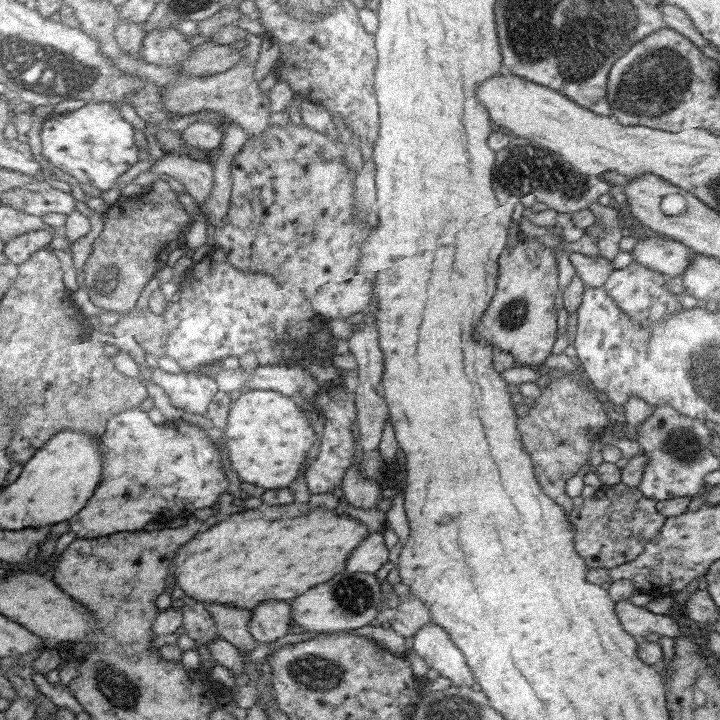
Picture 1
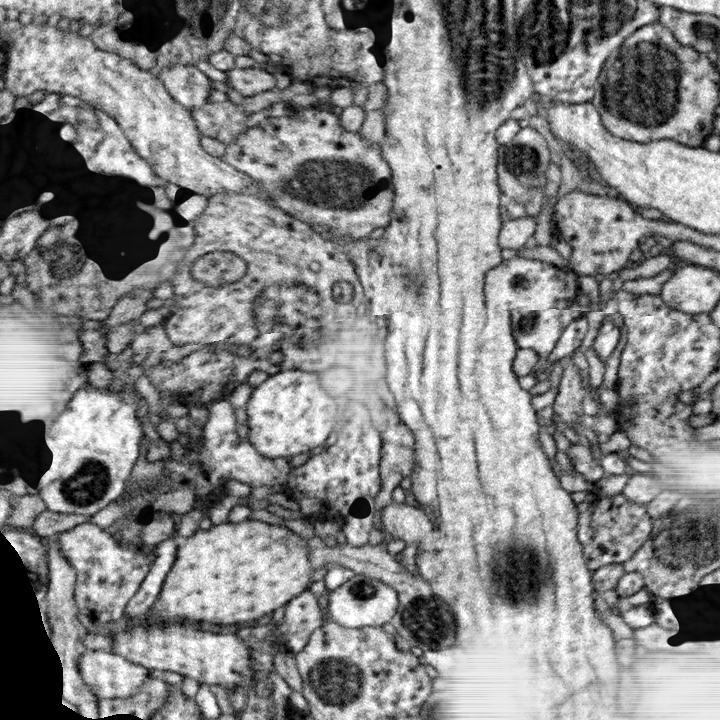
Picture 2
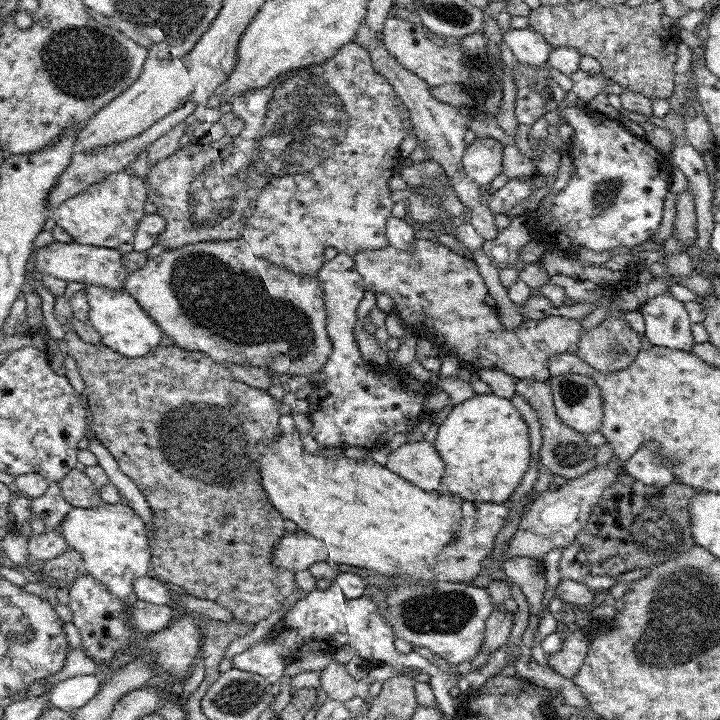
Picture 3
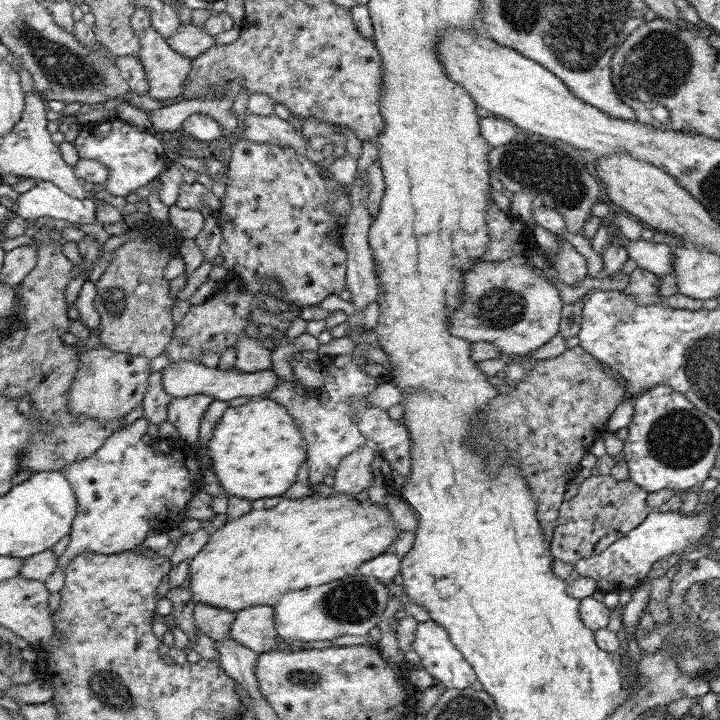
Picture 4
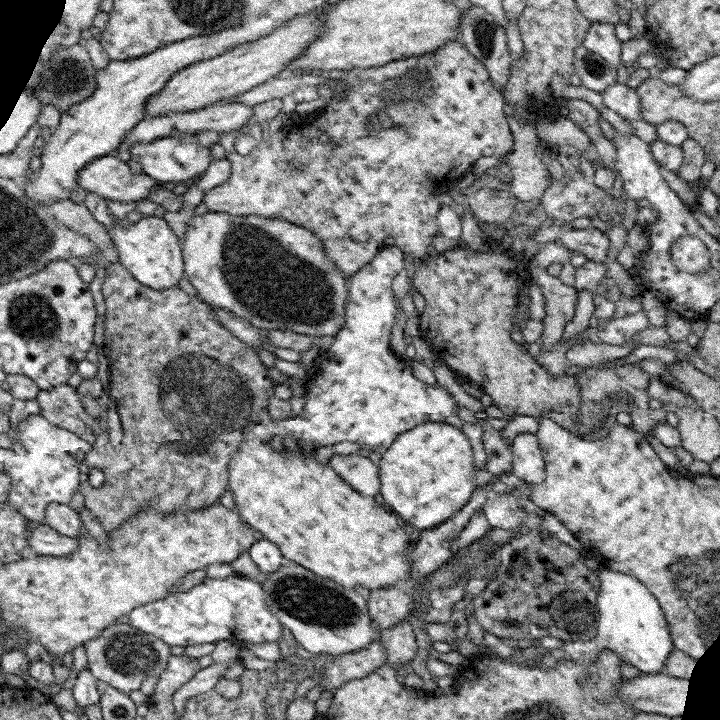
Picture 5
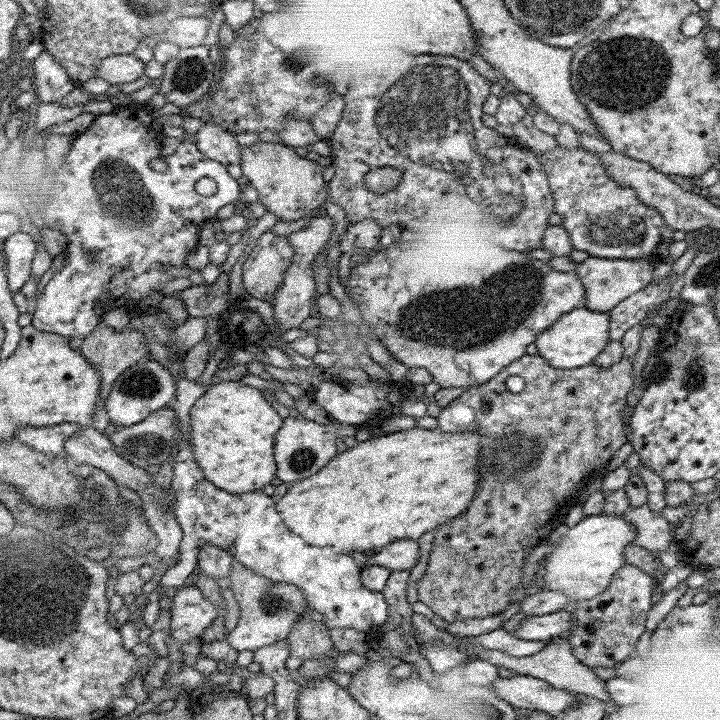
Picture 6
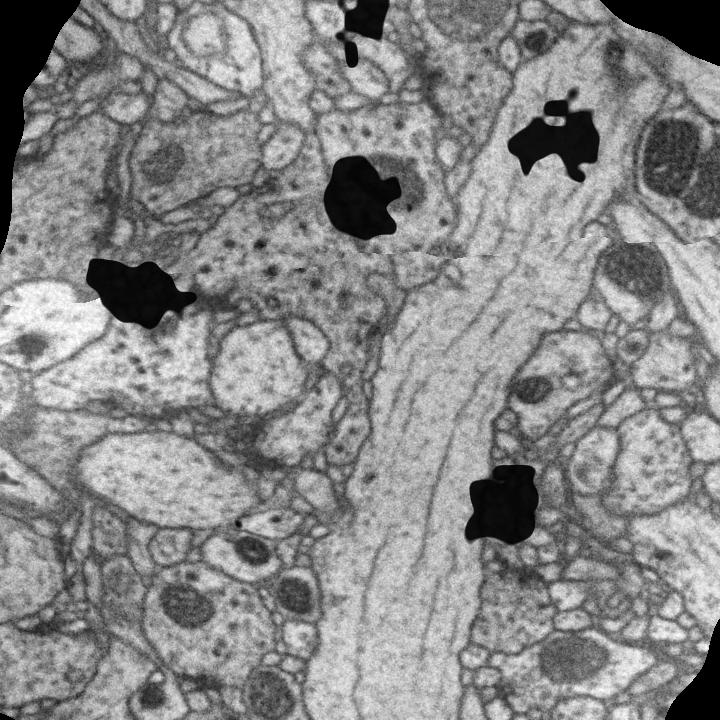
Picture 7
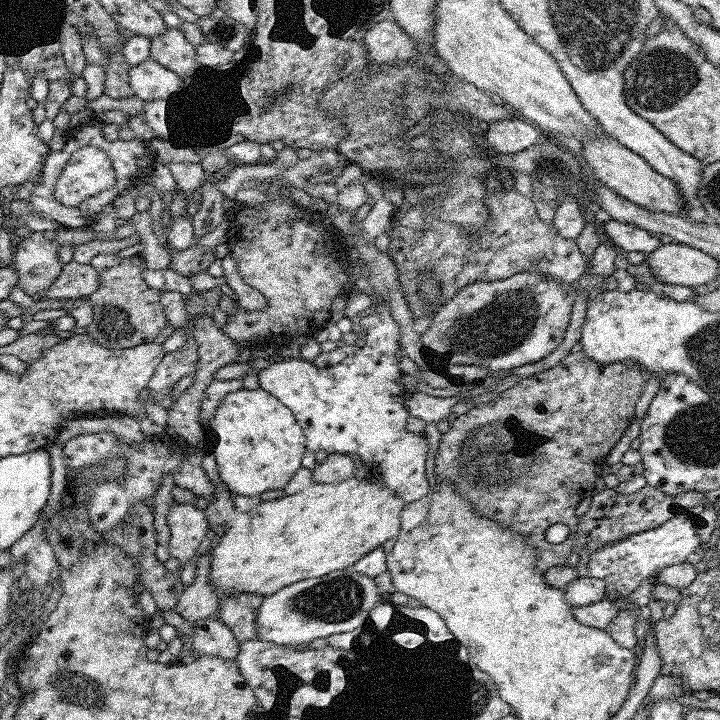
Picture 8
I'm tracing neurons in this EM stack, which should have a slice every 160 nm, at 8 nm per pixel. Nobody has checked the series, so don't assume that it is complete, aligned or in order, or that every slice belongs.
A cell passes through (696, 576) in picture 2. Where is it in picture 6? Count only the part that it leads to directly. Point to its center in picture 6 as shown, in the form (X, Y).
(585, 559)

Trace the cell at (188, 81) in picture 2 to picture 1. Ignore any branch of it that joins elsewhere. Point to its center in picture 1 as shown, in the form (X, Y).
(165, 48)

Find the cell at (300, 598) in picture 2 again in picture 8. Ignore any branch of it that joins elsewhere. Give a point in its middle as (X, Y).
(239, 611)

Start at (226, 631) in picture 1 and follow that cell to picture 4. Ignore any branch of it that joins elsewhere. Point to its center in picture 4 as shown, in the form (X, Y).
(215, 623)

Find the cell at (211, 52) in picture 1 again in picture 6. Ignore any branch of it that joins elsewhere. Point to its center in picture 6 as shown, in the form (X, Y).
(85, 23)

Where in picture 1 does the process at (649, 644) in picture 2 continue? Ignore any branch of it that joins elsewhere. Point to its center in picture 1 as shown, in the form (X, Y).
(638, 622)

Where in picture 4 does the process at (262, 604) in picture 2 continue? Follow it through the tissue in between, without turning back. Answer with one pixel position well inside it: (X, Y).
(252, 559)

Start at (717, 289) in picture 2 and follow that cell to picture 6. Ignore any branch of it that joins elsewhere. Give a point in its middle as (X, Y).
(608, 221)

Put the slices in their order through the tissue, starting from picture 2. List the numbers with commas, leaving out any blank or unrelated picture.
2, 7, 1, 4, 8, 5, 3, 6

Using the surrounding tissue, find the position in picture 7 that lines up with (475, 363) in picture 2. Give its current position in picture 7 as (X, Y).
(463, 398)

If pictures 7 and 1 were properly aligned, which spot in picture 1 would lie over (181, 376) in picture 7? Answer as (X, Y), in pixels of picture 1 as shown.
(211, 464)

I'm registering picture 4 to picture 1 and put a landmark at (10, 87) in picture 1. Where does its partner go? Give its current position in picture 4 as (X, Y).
(42, 96)

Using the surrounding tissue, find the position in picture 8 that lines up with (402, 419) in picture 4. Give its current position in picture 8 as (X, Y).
(402, 437)

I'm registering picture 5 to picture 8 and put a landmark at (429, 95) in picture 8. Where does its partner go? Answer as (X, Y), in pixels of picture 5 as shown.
(396, 95)

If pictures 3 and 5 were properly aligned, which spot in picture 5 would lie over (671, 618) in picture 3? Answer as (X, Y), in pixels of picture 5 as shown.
(557, 694)

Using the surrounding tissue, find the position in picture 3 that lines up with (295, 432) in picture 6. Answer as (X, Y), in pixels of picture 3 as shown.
(428, 443)

